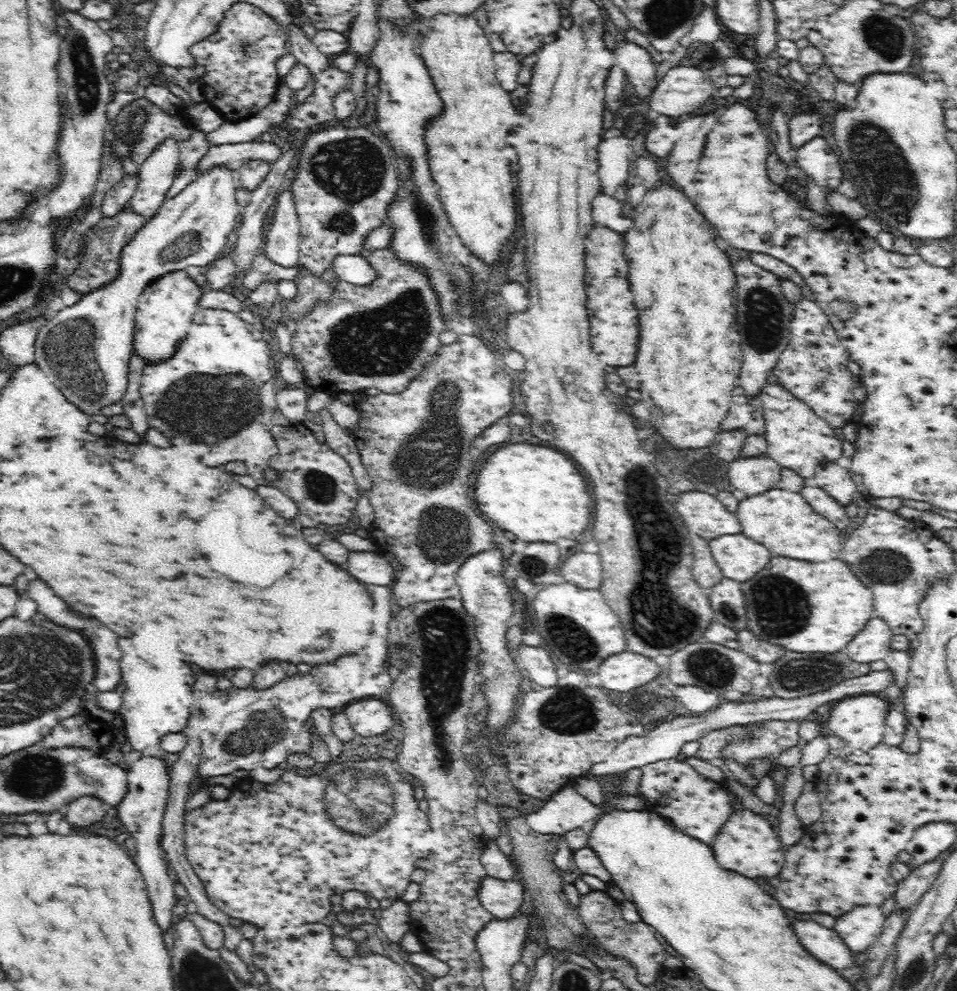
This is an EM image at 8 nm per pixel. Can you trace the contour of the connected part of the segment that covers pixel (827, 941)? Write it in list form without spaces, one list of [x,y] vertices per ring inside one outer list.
[[[792,919],[789,924],[805,952],[820,962],[837,969],[861,963],[860,959],[854,959],[854,952],[845,948],[844,941],[836,938],[834,930],[810,920]]]

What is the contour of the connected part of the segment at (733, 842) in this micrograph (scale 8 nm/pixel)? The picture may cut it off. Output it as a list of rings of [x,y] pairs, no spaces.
[[[734,810],[722,825],[722,831],[710,844],[716,862],[726,870],[736,871],[742,876],[772,878],[780,874],[785,861],[785,849],[777,831],[767,817],[754,814],[752,810]]]

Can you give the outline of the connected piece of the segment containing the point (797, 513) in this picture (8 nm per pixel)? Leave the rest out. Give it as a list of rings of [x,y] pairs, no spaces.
[[[774,487],[762,494],[746,496],[738,508],[736,516],[741,533],[770,550],[772,557],[788,556],[796,560],[822,562],[838,558],[842,532],[825,516],[818,514],[798,492],[790,492]]]

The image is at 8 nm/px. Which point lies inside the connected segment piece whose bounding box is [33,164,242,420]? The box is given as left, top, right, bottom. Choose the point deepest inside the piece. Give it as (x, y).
(86, 347)

